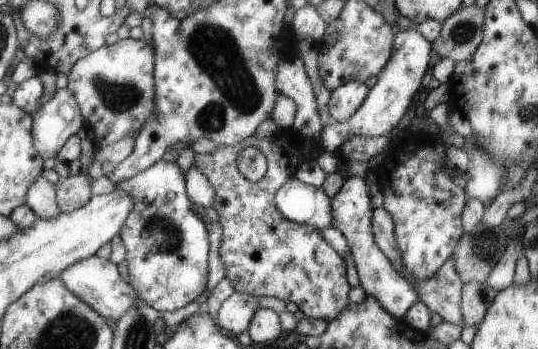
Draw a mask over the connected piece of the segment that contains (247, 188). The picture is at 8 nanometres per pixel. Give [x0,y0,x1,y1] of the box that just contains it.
[194,129,350,323]

